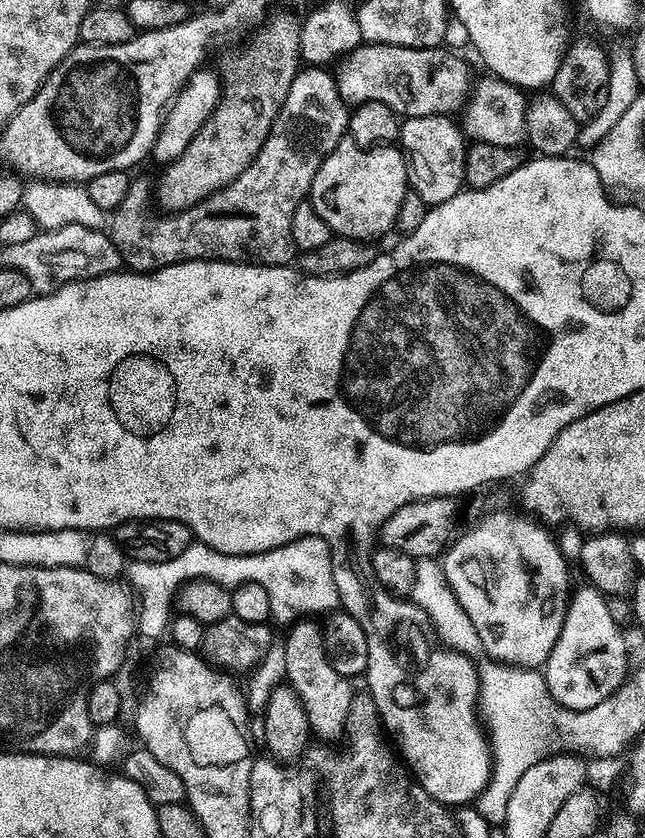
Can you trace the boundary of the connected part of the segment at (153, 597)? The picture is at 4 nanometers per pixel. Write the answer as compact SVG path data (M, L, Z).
M200 541L192 542L176 556L160 562L150 560L132 561L127 565L126 576L138 599L136 610L136 630L146 638L158 638L166 630L170 620L170 608L179 590L192 580L210 580L233 590L244 583L252 583L252 557L250 555L222 554Z

